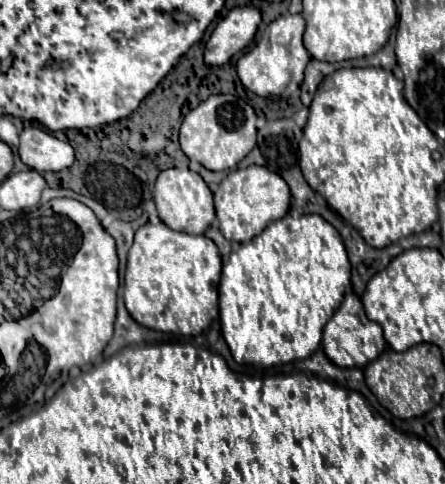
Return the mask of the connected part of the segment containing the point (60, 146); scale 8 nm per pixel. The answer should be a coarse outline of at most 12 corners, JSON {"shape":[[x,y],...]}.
{"shape":[[27,127],[19,157],[43,173],[71,167],[75,151],[47,131]]}

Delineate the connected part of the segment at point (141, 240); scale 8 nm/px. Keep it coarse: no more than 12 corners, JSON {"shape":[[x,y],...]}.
{"shape":[[147,223],[123,293],[139,325],[191,342],[219,317],[209,237]]}

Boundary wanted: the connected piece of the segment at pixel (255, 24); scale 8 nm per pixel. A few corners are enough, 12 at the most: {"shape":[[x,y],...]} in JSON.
{"shape":[[253,5],[223,17],[205,45],[207,65],[247,49],[261,25]]}

